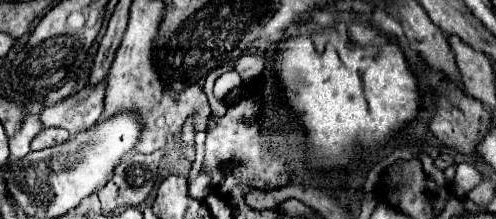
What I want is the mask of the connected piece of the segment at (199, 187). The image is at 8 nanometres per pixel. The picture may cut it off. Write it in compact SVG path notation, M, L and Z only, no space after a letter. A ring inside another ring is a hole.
M201 172L195 180L191 180L189 182L189 196L191 198L197 198L197 200L203 200L205 194L211 192L211 180L209 178L211 178L209 174Z

